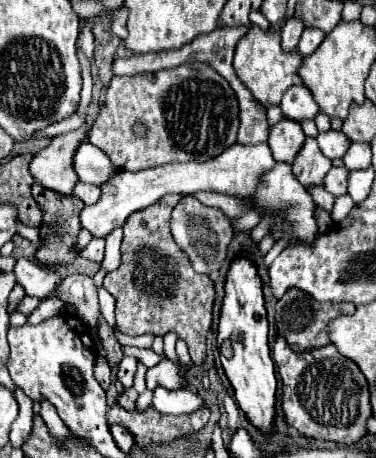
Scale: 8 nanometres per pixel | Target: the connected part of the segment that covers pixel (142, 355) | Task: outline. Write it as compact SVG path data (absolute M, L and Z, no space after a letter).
M125 346L123 348L125 356L133 356L149 369L162 361L162 357L151 349Z

